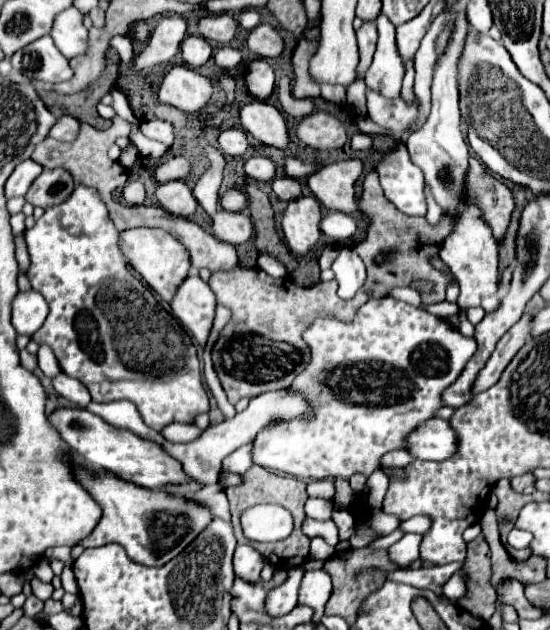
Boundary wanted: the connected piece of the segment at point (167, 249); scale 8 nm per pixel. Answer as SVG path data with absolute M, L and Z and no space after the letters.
M137 227L137 229L127 229L121 233L121 249L133 269L149 283L151 289L155 289L163 301L171 303L173 295L177 293L177 287L187 279L189 269L191 269L191 259L187 247L179 239L175 239L171 233L155 227Z

